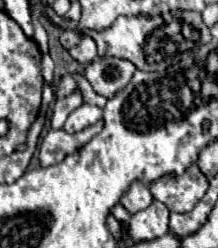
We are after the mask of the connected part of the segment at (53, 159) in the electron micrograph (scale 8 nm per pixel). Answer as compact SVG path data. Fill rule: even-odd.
M98 121L78 133L66 133L64 129L52 129L48 131L48 135L44 137L42 145L40 145L40 163L44 167L48 165L56 165L60 161L64 161L64 157L74 155L76 151L80 151L82 147L86 147L90 143L90 139L94 135L98 135L104 129L104 121Z

